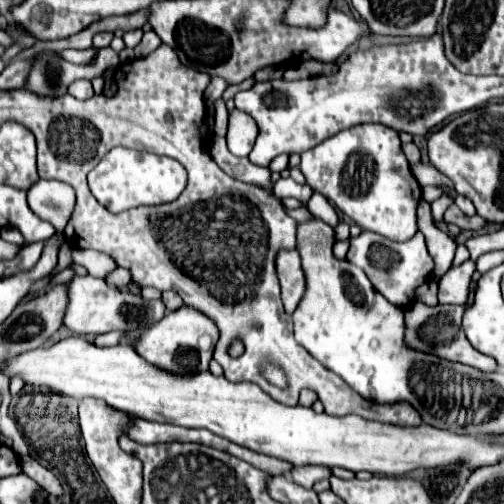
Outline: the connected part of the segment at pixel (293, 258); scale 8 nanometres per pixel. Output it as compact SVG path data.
M280 251L276 259L276 269L280 277L281 299L285 311L292 314L304 295L304 271L300 265L298 251Z

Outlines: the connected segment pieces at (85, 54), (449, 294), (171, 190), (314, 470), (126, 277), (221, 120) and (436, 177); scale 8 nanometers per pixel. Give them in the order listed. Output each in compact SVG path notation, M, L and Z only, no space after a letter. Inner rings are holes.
M94 47L84 49L84 51L74 51L74 49L60 51L60 55L64 55L64 59L68 59L72 63L90 63L96 57L96 53L98 53L98 49L94 49Z
M468 259L462 265L450 269L444 277L438 281L438 301L440 303L456 303L456 305L466 305L468 303L468 293L470 293L470 281L474 273L474 261Z
M114 147L88 175L88 185L92 195L112 213L140 205L160 205L174 201L186 187L184 167L164 155L142 153L134 149Z
M302 465L302 467L292 467L292 479L296 479L296 483L300 483L302 487L310 489L316 481L320 479L330 479L332 471L330 467L322 467L322 465Z
M116 269L116 271L112 271L108 277L106 277L106 281L110 283L110 285L114 285L114 287L118 287L118 289L124 289L128 283L130 283L130 271L128 269Z
M220 97L216 99L216 117L214 117L214 131L218 137L226 135L226 121L228 121L228 109L226 109L226 101Z
M416 163L412 165L412 175L418 179L418 183L424 185L444 185L448 189L452 189L452 183L448 183L448 179L444 179L444 175L440 175L440 171L436 171L436 167L432 165L424 165L424 163Z

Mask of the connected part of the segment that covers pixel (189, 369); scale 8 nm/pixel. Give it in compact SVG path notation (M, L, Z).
M182 305L176 311L168 311L162 321L154 323L134 345L136 353L142 355L148 363L162 367L170 373L178 375L192 375L196 371L206 371L208 363L212 359L214 345L218 341L220 333L216 323L208 319L202 311L196 311L188 305Z

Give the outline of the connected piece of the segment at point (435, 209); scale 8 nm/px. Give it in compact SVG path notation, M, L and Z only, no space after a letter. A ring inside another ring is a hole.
M446 193L432 203L432 215L434 215L434 221L436 221L436 223L442 221L442 215L444 215L444 211L446 211L450 205L452 205L452 197L446 195Z

